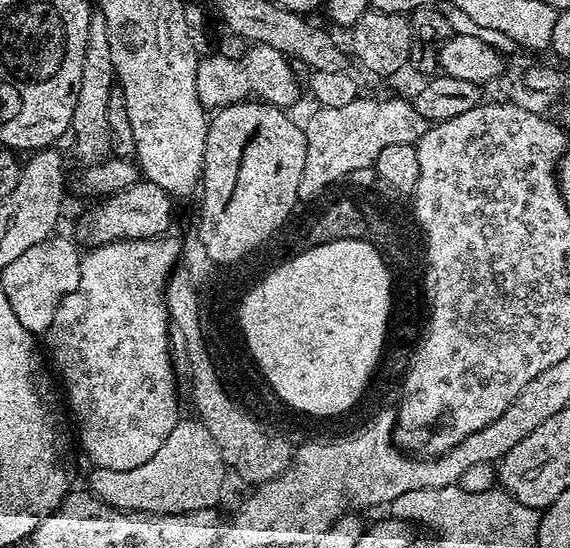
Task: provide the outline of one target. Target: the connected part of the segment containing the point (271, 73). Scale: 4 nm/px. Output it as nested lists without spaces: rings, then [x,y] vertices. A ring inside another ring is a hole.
[[[262,44],[252,45],[239,60],[228,60],[220,54],[209,56],[206,60],[204,57],[197,65],[197,93],[199,102],[207,110],[240,104],[250,97],[289,110],[303,96],[303,90],[295,82],[288,59],[279,50],[271,50],[271,46]]]

